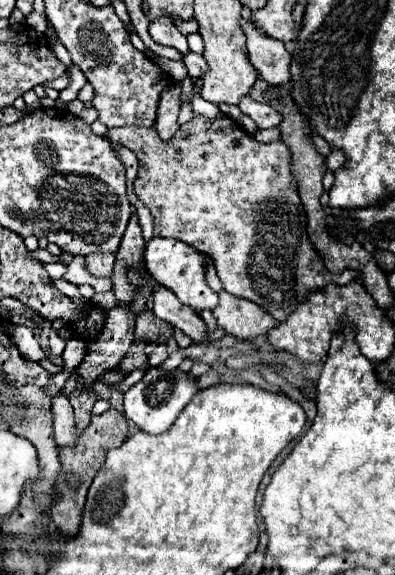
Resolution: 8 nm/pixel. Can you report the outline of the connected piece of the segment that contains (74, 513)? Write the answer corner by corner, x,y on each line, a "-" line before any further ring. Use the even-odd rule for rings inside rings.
110,408
108,412
104,412
100,416
92,416
92,422
82,432
80,444
76,444
76,448
60,448
62,472
60,472
60,480
56,482
56,490
60,492
60,498
52,506
52,520
62,530
64,536
72,538
72,536
76,536
76,532
80,532
88,488
90,488
96,472
104,466
108,450
118,448
126,440
126,434
128,434
128,426
126,426
124,416

